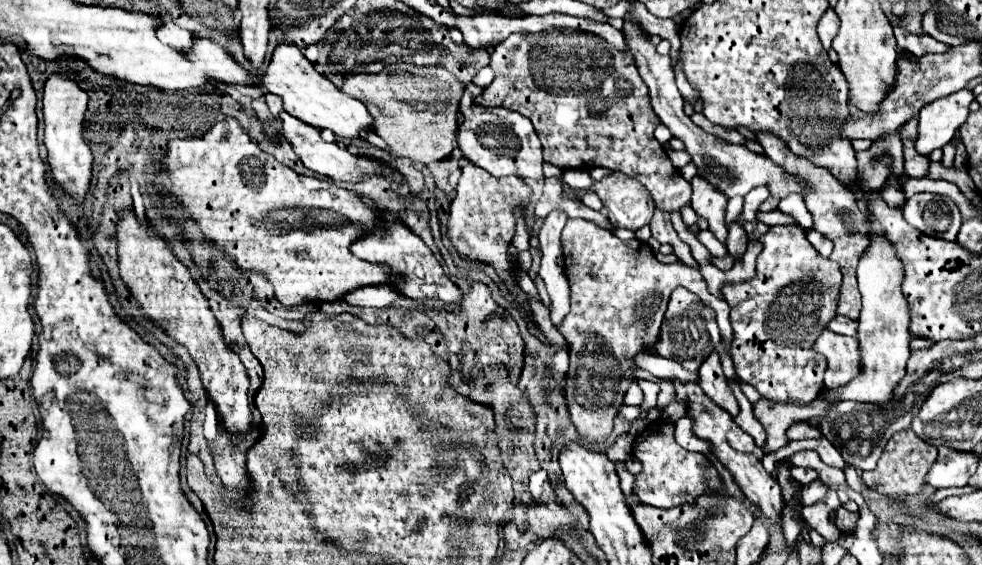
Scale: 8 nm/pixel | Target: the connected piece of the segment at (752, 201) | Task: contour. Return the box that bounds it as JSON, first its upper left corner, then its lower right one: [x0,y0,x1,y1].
[742,188,768,220]

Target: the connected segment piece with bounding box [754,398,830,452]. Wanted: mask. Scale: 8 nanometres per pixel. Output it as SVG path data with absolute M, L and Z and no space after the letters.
M760 398L760 402L756 404L756 410L754 410L754 416L760 420L760 424L764 426L766 434L768 434L764 450L776 452L776 450L780 450L782 446L788 444L788 436L786 436L788 422L794 422L798 418L822 416L822 414L826 414L828 406L830 406L830 402L816 398L806 408L804 406L786 406L786 404L778 404L778 406L770 408L768 400Z

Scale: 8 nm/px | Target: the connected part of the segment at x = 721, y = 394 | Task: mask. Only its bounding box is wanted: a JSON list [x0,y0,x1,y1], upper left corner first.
[698,352,738,418]

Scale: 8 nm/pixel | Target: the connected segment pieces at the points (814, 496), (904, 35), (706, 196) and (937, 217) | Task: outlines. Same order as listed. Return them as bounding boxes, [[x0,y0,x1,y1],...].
[[800,480,828,506],[894,26,946,56],[692,176,728,244],[904,194,962,242]]

